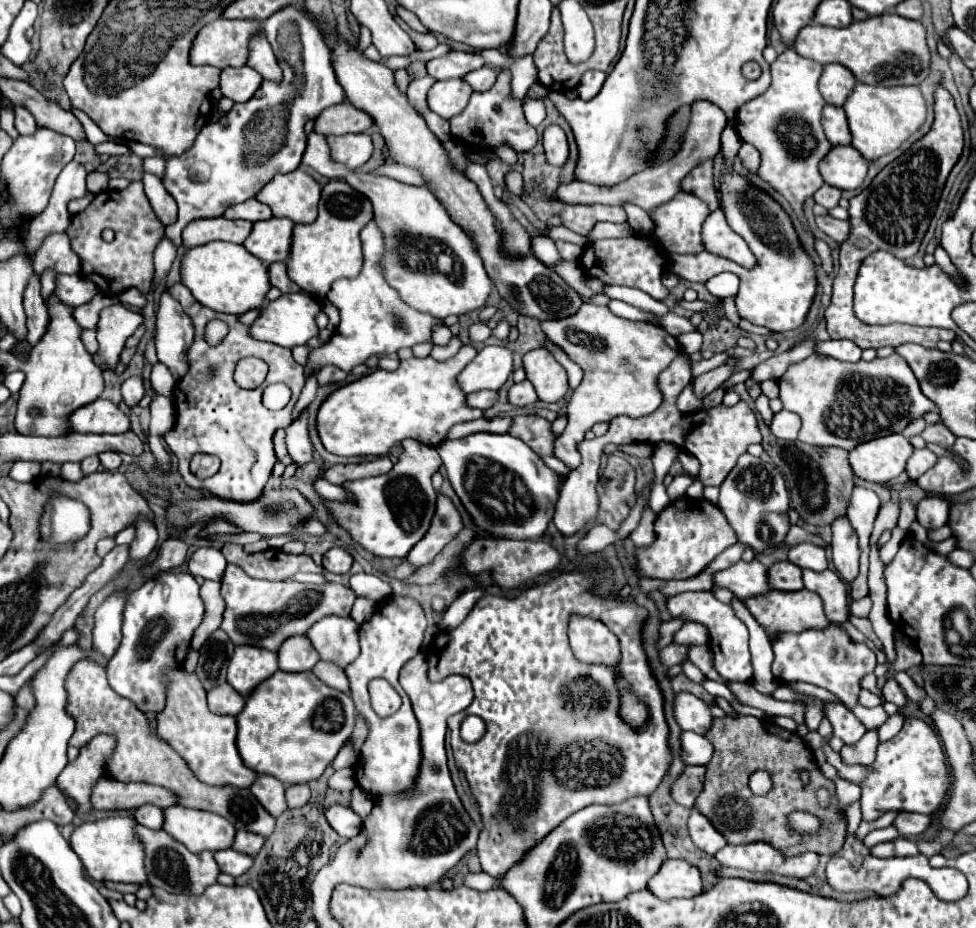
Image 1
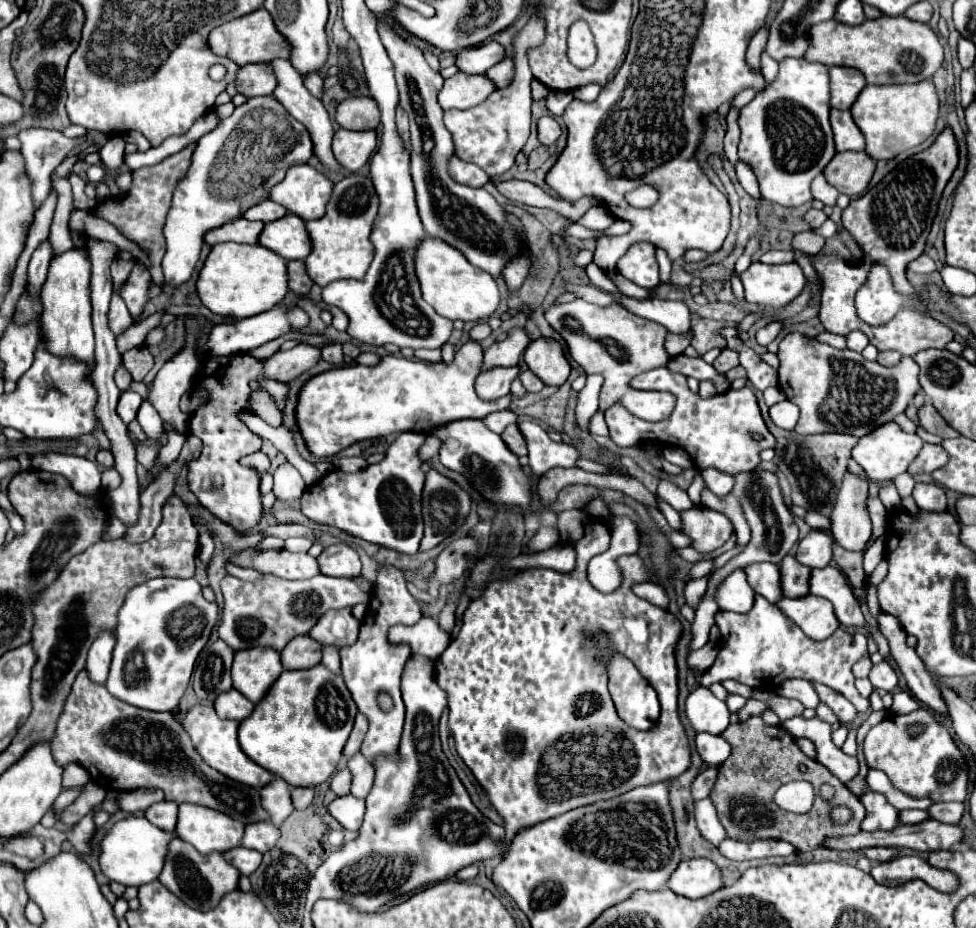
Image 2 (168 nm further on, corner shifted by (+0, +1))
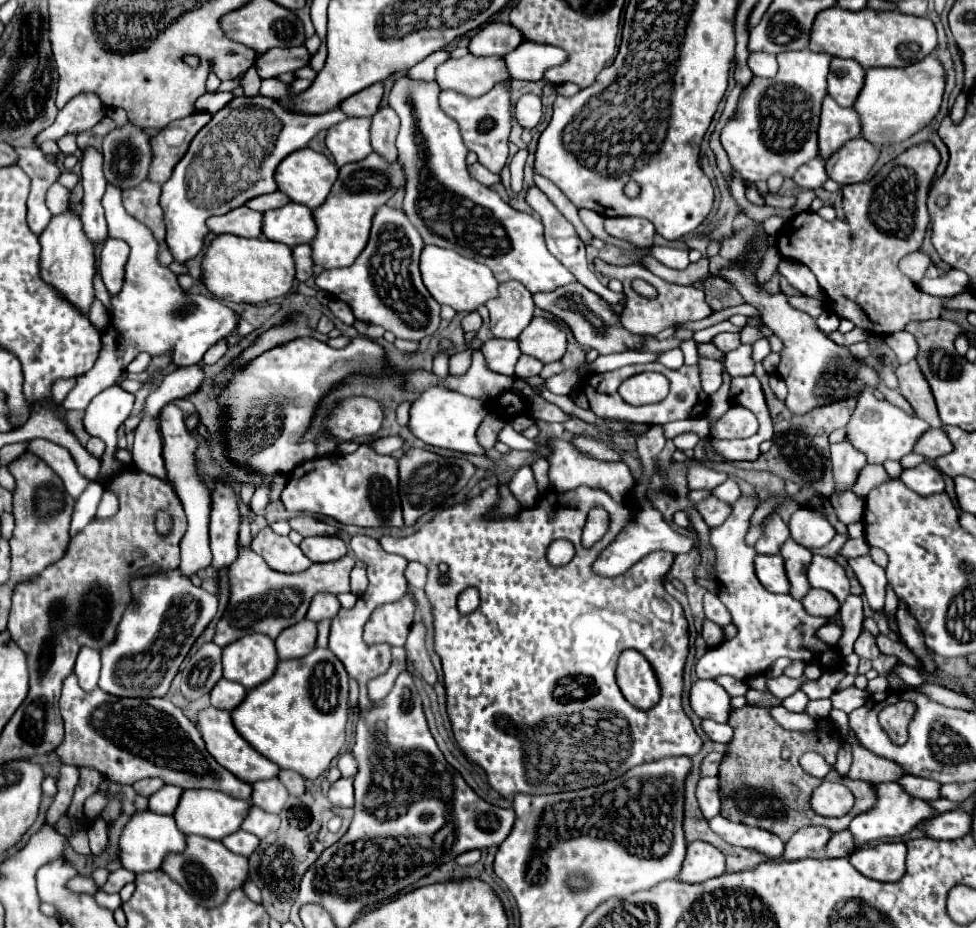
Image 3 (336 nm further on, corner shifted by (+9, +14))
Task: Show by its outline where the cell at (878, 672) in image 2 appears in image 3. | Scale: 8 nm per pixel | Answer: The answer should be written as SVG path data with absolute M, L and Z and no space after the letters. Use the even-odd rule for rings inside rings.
M861 633L861 635L859 635L859 639L855 641L855 653L857 653L861 659L869 659L869 661L873 661L873 659L877 659L877 657L883 655L883 653L879 651L877 643L875 643L875 637L871 637L869 633Z

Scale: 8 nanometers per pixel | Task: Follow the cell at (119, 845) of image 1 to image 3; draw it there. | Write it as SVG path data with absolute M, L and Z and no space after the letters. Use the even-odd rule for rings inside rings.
M137 811L129 817L125 823L121 837L119 837L119 849L121 849L121 865L127 871L143 873L143 871L155 871L161 867L161 861L167 853L177 853L185 849L185 835L177 829L175 819L171 815L159 815L153 811Z

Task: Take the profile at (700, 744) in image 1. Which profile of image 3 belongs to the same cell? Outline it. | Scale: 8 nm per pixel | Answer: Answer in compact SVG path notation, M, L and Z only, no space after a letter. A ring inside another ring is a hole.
M703 721L701 729L705 735L715 743L729 743L733 737L733 729L727 723L715 723L715 721Z

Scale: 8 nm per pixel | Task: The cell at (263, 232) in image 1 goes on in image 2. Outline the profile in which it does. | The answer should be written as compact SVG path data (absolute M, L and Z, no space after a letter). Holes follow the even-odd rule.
M294 214L266 224L260 234L260 244L284 260L304 260L312 250L306 222Z

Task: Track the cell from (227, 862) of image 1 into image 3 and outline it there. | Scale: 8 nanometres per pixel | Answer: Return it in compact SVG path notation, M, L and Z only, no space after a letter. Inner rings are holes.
M237 831L237 833L233 833L233 835L227 835L227 837L223 839L223 845L225 845L227 849L231 849L233 853L237 853L237 855L249 857L249 855L255 851L255 847L259 845L259 839L253 837L251 833Z

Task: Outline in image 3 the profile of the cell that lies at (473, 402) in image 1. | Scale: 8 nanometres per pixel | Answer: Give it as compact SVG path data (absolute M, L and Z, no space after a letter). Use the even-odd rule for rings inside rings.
M503 339L485 341L481 353L487 361L487 367L493 373L501 373L501 375L513 375L513 367L521 355L517 341L503 341Z

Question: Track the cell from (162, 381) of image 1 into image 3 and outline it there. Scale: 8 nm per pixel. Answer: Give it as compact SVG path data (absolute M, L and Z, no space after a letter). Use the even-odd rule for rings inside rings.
M105 489L101 505L99 505L99 511L97 511L97 517L111 517L111 515L117 513L117 509L119 509L117 493L113 489Z

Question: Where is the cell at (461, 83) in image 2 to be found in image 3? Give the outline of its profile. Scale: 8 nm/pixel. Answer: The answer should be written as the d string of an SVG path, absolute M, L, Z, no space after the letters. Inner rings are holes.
M473 57L449 59L437 67L435 81L439 89L453 89L469 97L481 97L495 83L509 79L503 57Z

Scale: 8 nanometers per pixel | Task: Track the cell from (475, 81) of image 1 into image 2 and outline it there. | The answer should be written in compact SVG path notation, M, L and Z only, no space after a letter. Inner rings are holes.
M506 56L498 66L494 66L494 70L488 70L488 74L498 88L506 88L510 86L512 78L514 78L514 60L510 56Z

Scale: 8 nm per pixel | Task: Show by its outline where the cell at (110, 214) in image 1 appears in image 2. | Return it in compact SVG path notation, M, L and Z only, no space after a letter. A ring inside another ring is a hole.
M190 144L154 166L144 166L140 170L134 170L134 186L130 188L130 192L126 192L126 198L108 198L100 202L100 206L94 210L94 214L110 220L128 240L132 240L138 246L146 246L146 250L150 250L150 260L152 260L150 272L158 286L164 284L162 258L166 252L166 240L164 240L162 228L172 204L172 194L176 190L176 184L186 176L186 170L190 166L194 146L196 144Z

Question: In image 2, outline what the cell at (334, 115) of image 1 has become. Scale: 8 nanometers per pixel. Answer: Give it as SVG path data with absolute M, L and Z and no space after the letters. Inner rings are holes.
M350 96L338 104L336 122L346 130L376 130L380 124L380 108L374 98Z

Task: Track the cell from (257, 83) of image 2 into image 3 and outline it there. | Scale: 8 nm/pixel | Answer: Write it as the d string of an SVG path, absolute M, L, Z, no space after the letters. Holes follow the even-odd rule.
M289 47L289 49L269 49L257 55L255 69L261 79L279 77L287 71L297 71L309 63L309 51L305 47Z

